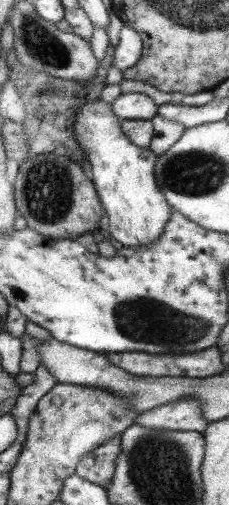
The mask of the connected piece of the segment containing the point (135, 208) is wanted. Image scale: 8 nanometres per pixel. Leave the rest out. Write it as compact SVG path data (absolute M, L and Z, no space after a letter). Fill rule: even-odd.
M94 100L76 109L73 135L76 149L81 150L90 163L93 187L108 216L108 235L123 247L137 249L160 238L172 208L154 178L157 155L148 147L133 145L122 132L120 123L111 105Z

